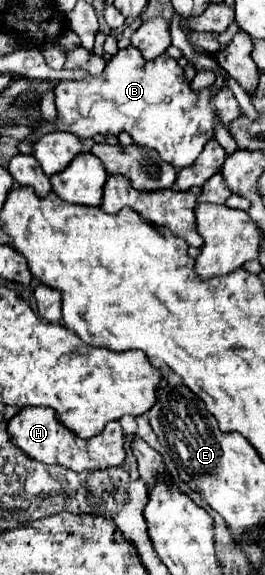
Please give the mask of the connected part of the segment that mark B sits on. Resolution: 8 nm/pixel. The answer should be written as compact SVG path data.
M132 45L120 49L116 53L116 59L106 61L106 67L100 75L86 75L80 81L60 81L56 85L56 121L54 123L42 119L40 111L34 109L34 103L36 103L34 95L28 95L28 99L26 99L26 105L30 107L28 119L36 121L36 125L34 125L34 133L32 133L34 139L26 137L18 143L18 151L22 155L32 155L32 145L36 143L36 139L40 139L42 135L46 135L50 131L70 131L78 139L92 139L94 135L120 135L122 131L126 131L132 137L134 145L156 149L160 153L160 157L176 169L188 167L196 161L196 157L202 153L204 145L210 139L214 139L216 125L228 127L232 121L236 121L242 115L242 109L228 87L218 89L216 85L210 85L210 87L202 89L202 93L192 91L190 81L186 79L184 69L178 65L176 59L162 54L156 59L146 61L140 51Z

